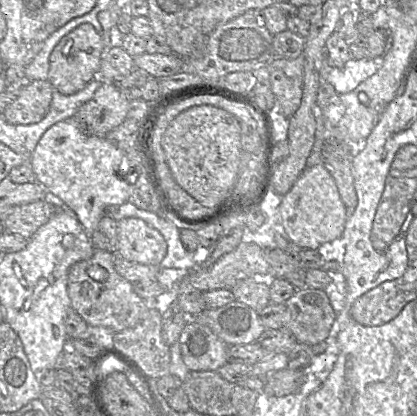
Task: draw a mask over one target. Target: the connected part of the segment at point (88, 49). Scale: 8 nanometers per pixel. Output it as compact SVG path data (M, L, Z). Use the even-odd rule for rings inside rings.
M83 23L64 36L50 55L47 81L63 95L73 95L99 76L102 56L105 52L103 37L89 23Z

